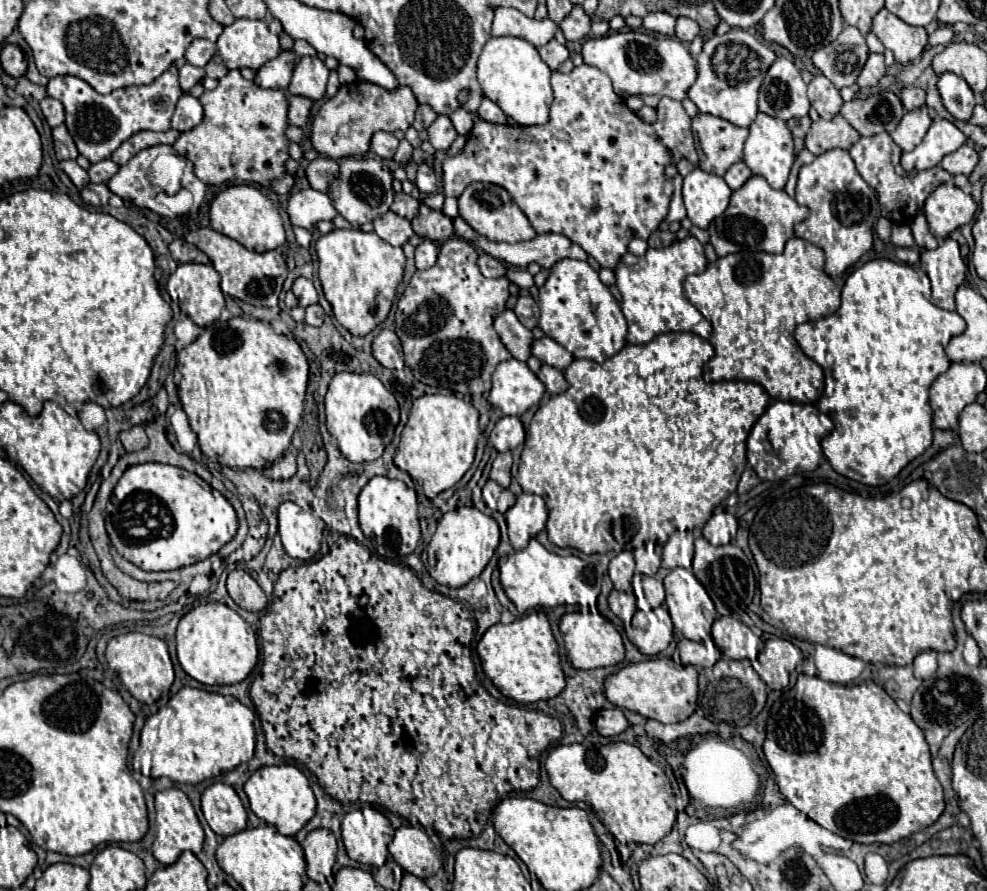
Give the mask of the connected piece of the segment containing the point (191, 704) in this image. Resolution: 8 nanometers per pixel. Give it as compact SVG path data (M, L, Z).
M183 687L165 707L145 721L133 769L146 777L167 777L173 783L199 783L249 761L255 751L255 713L231 695Z

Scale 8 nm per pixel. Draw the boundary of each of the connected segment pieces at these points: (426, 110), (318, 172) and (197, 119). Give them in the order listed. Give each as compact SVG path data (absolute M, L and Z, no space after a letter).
M419 105L417 113L415 113L415 121L413 121L413 127L417 131L423 131L423 129L429 129L429 125L435 121L437 113L429 107L429 105Z
M319 157L311 161L305 169L309 185L321 193L329 191L329 185L333 185L333 177L337 177L337 173L339 173L339 163L327 157Z
M185 93L177 101L177 109L175 109L175 115L171 119L171 127L183 133L183 131L195 129L201 121L203 121L203 107L201 107L201 103L195 97L191 97L189 93Z

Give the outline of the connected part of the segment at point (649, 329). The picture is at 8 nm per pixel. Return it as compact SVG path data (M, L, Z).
M685 237L663 249L647 249L643 257L627 253L615 267L617 289L621 291L621 309L629 325L627 343L643 345L659 333L687 331L703 339L711 335L711 323L689 303L683 293L683 281L691 273L703 273L707 259L703 245L695 237Z

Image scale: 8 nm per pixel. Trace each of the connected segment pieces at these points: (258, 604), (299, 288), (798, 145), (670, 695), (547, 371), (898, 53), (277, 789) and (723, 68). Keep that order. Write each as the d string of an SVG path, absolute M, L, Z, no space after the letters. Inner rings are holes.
M235 569L229 573L227 577L227 591L229 597L247 611L260 613L267 608L267 597L261 587L257 585L257 581L241 569Z
M305 277L295 279L295 283L293 283L293 293L295 293L295 297L299 299L299 305L301 305L301 307L309 307L309 305L317 303L317 299L319 299L313 283L311 283L309 279L305 279Z
M801 117L801 119L789 119L787 121L791 133L793 133L793 139L795 139L795 151L799 153L803 149L803 139L805 139L805 133L807 129L811 127L811 119L809 117Z
M645 659L639 663L629 663L605 679L605 697L613 705L661 723L685 721L697 707L697 693L695 667L685 665L677 669L671 659Z
M543 365L543 367L541 367L541 371L537 373L537 377L545 383L547 391L549 391L549 393L553 393L553 395L563 393L563 391L569 387L569 383L565 381L563 371L559 371L559 369L551 367L551 365Z
M881 9L873 17L873 33L887 49L893 51L899 65L909 65L911 61L919 59L929 41L929 33L925 27L911 27L887 9Z
M273 765L257 769L245 783L251 811L269 825L275 825L283 835L295 835L315 815L315 795L301 769L295 765Z
M731 29L725 35L713 35L695 61L697 79L689 87L687 97L701 113L727 119L739 127L749 127L753 117L757 117L757 91L763 81L763 71L775 61L775 53L745 29Z

